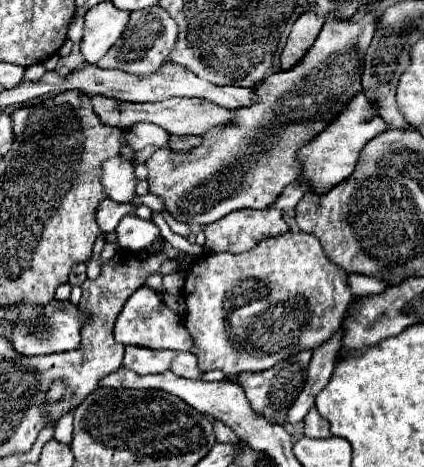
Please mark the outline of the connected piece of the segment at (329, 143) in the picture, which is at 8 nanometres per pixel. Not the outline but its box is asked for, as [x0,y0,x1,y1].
[299,91,389,193]

